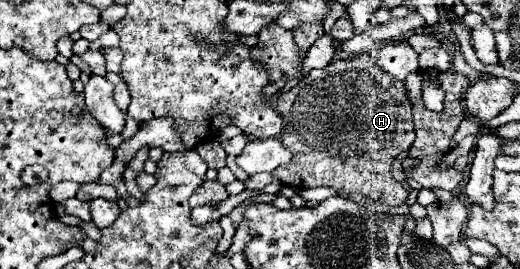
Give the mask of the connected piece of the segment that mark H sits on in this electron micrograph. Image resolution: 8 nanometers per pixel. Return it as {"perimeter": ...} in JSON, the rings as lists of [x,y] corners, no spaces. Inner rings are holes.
{"perimeter":[[[374,50],[364,54],[356,54],[344,60],[334,60],[326,68],[310,70],[310,74],[298,82],[292,90],[280,94],[278,98],[278,114],[284,120],[282,128],[282,144],[294,156],[286,166],[276,168],[272,172],[282,184],[294,188],[310,188],[310,186],[328,186],[338,192],[338,196],[364,194],[368,200],[400,206],[408,198],[408,190],[392,178],[390,166],[394,158],[410,150],[414,142],[414,126],[412,126],[412,102],[406,96],[406,88],[400,80],[388,76],[376,60],[372,60]]]}

